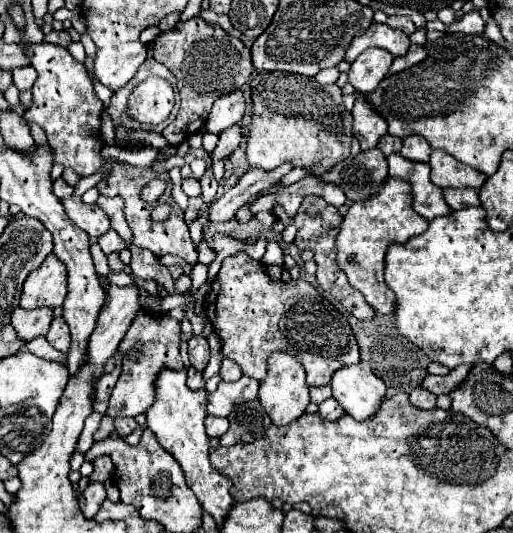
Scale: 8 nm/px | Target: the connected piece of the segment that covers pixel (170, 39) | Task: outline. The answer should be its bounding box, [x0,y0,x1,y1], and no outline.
[153,16,255,146]

